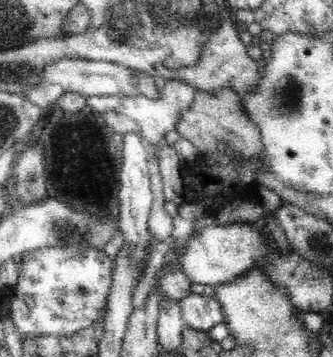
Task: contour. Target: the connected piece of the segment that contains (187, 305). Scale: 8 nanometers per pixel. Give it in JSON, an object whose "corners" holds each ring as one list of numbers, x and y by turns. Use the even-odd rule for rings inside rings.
{"corners":[[190,292,179,304,182,320,192,329,207,332,224,319,223,305,214,296]]}

